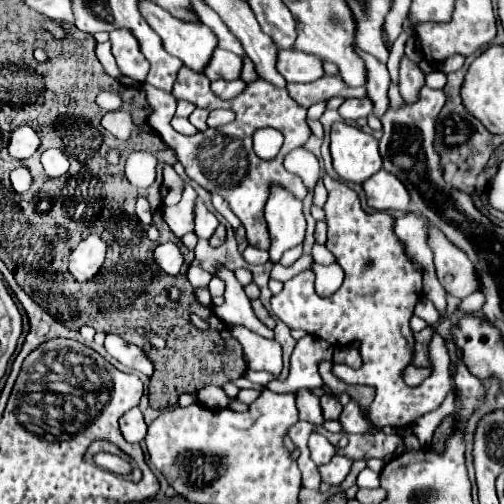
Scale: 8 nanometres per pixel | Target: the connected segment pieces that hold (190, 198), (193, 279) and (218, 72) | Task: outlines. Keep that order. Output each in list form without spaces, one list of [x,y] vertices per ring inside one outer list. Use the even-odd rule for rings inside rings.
[[[185,182],[182,192],[182,200],[176,206],[166,206],[162,210],[162,216],[166,220],[166,224],[170,226],[170,230],[182,238],[184,234],[194,230],[194,202],[197,194],[194,189]]]
[[[190,265],[187,272],[187,278],[194,289],[208,287],[212,275],[200,267]]]
[[[216,48],[212,54],[212,64],[206,66],[204,74],[210,80],[236,80],[242,74],[242,58],[228,50]]]

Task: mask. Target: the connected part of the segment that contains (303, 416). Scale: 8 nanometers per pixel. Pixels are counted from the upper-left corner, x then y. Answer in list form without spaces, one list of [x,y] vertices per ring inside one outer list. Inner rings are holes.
[[[298,390],[298,394],[300,394],[300,398],[296,404],[300,410],[300,420],[306,420],[306,422],[314,424],[316,428],[320,428],[324,424],[320,396],[316,392],[310,392],[310,390]]]

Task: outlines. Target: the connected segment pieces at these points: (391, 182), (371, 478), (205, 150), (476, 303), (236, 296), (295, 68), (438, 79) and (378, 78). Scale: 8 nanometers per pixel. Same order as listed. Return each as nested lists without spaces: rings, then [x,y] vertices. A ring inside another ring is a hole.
[[[384,170],[376,172],[372,178],[368,178],[364,184],[368,206],[374,210],[400,210],[400,212],[412,212],[410,210],[410,194],[404,188],[404,184]]]
[[[364,468],[358,474],[358,486],[360,488],[378,488],[378,474],[370,468]]]
[[[182,66],[178,80],[174,84],[174,90],[172,90],[176,99],[172,94],[158,90],[154,86],[142,84],[142,90],[146,92],[146,100],[152,108],[148,124],[154,130],[158,130],[162,140],[176,152],[186,174],[194,182],[198,182],[208,192],[218,190],[218,194],[230,204],[232,212],[242,220],[242,226],[246,228],[248,242],[258,248],[268,248],[270,235],[268,226],[264,222],[264,205],[269,197],[270,187],[279,185],[300,200],[303,200],[308,194],[302,178],[296,174],[290,174],[282,164],[284,156],[292,148],[302,146],[304,140],[308,140],[308,136],[310,136],[310,128],[306,124],[306,108],[296,104],[296,100],[292,100],[288,96],[286,88],[276,88],[274,84],[270,84],[264,78],[258,78],[256,82],[248,84],[244,94],[240,94],[238,98],[232,98],[232,100],[220,100],[214,96],[210,83],[211,81],[203,73],[192,72],[186,66]],[[177,100],[188,100],[194,106],[206,108],[206,110],[215,108],[232,110],[236,114],[236,120],[232,124],[208,128],[194,136],[178,134],[170,124],[175,115]],[[264,126],[272,126],[284,134],[284,144],[282,144],[278,156],[272,160],[258,158],[252,148],[252,134]]]
[[[474,292],[474,294],[470,294],[468,298],[464,298],[464,300],[460,302],[460,310],[466,312],[466,314],[470,314],[470,312],[478,312],[482,304],[484,304],[484,296],[482,296],[480,292]]]
[[[216,266],[216,276],[220,276],[226,282],[226,292],[224,292],[224,304],[214,308],[214,312],[224,318],[226,322],[232,324],[242,324],[248,330],[264,336],[264,338],[274,338],[274,330],[270,330],[268,326],[264,326],[252,312],[250,300],[242,290],[242,284],[236,280],[234,272],[224,268],[224,266]]]
[[[296,50],[278,52],[278,72],[286,82],[314,82],[324,76],[320,58],[312,58],[310,54],[300,54]]]
[[[434,70],[426,76],[426,86],[428,88],[444,88],[444,84],[446,84],[446,74],[440,72],[440,70]]]
[[[360,52],[364,62],[368,64],[368,98],[372,100],[374,108],[372,114],[376,118],[382,118],[386,114],[386,110],[390,108],[390,100],[388,100],[388,88],[390,88],[390,74],[386,64],[376,62],[376,58],[372,58],[370,54]]]

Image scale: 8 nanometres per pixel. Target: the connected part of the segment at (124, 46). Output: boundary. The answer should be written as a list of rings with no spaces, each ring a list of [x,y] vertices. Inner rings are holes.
[[[128,28],[112,30],[110,32],[110,44],[112,44],[112,54],[118,62],[120,72],[142,84],[148,76],[150,62],[140,52],[140,44],[138,44],[136,36]]]

